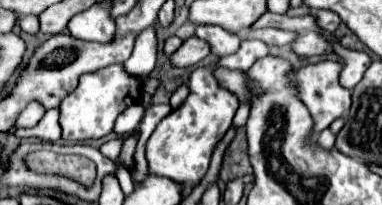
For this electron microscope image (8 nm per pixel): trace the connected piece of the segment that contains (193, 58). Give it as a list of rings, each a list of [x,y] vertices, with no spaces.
[[[190,37],[184,41],[180,51],[176,51],[176,55],[172,55],[170,59],[176,67],[192,67],[198,65],[208,55],[210,55],[210,45],[200,37]]]

